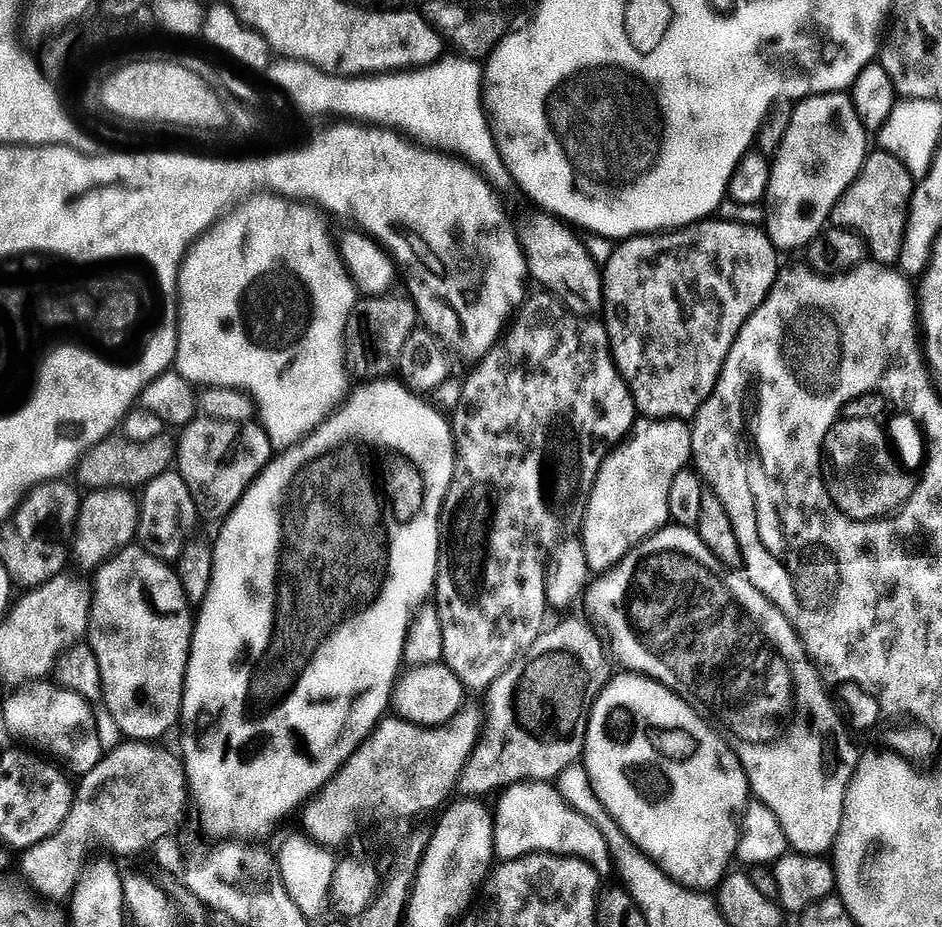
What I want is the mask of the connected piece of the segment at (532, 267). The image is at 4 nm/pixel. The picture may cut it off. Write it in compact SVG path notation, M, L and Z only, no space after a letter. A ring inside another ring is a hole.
M554 218L536 220L525 232L522 232L524 256L528 259L528 271L531 279L540 283L541 289L547 290L553 297L563 298L562 303L569 312L585 318L596 318L604 311L604 278L601 265L597 264L585 248L585 241L575 236L577 233L565 223Z

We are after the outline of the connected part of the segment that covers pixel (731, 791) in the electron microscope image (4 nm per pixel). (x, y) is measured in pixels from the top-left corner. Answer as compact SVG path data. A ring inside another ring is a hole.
M616 674L609 684L601 690L600 696L590 704L590 710L592 710L592 713L588 716L588 724L586 716L582 763L588 771L594 794L602 802L602 806L612 815L616 825L631 838L632 842L637 844L663 870L665 876L669 876L676 883L683 884L684 887L693 890L715 889L729 871L730 865L728 863L733 863L736 847L740 841L738 814L743 813L750 800L750 789L748 779L744 777L744 769L739 766L724 768L723 762L720 761L721 745L714 735L712 725L707 724L690 705L682 702L682 698L675 696L657 680L649 680L648 677L639 674Z

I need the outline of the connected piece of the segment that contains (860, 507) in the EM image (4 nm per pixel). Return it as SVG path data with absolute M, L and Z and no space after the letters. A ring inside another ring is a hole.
M840 410L842 420L834 420L826 432L822 446L818 448L818 484L824 482L830 498L840 504L852 516L872 516L880 510L892 508L910 490L910 480L904 478L894 462L892 446L896 436L890 428L886 410Z

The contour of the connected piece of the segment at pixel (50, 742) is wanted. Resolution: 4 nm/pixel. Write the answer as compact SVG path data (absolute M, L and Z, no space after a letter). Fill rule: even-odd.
M33 682L13 692L16 693L4 704L4 724L10 735L17 736L24 743L21 745L32 750L38 749L61 765L66 764L77 776L87 774L101 761L104 751L96 735L95 711L89 701L52 682Z

